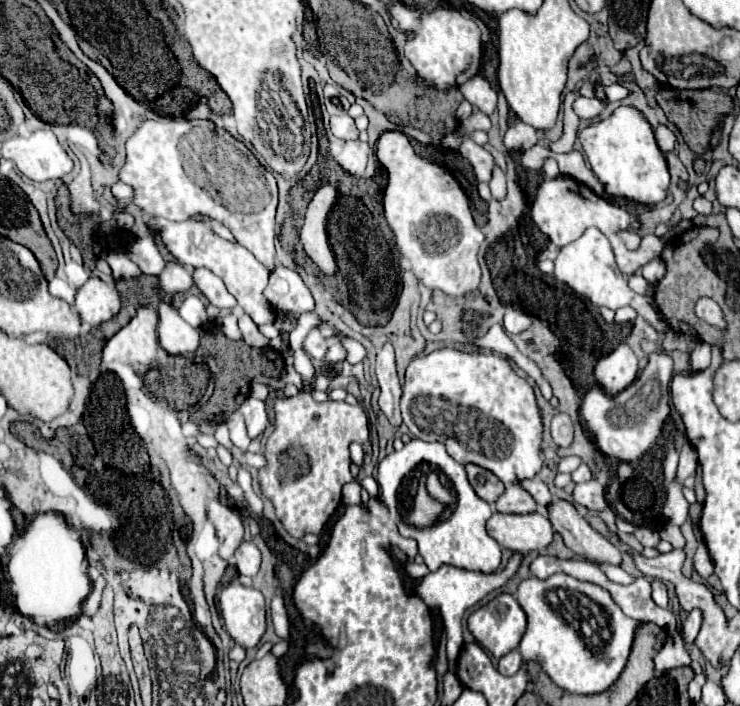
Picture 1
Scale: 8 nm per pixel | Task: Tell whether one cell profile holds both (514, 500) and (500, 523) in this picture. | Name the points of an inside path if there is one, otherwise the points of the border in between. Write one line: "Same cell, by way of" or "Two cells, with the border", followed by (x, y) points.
Two cells, with the border (494, 510), (504, 514), (529, 514), (530, 512), (535, 512), (539, 509)

